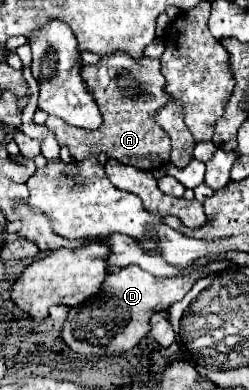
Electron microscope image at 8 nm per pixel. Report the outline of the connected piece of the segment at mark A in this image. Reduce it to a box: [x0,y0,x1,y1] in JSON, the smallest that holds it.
[45,52,171,170]

